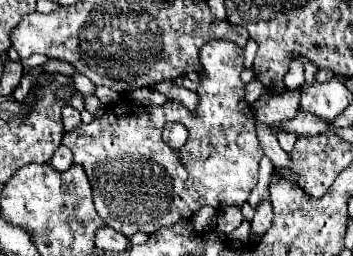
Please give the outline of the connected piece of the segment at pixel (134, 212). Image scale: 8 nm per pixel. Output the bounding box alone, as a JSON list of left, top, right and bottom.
[64,38,262,238]

